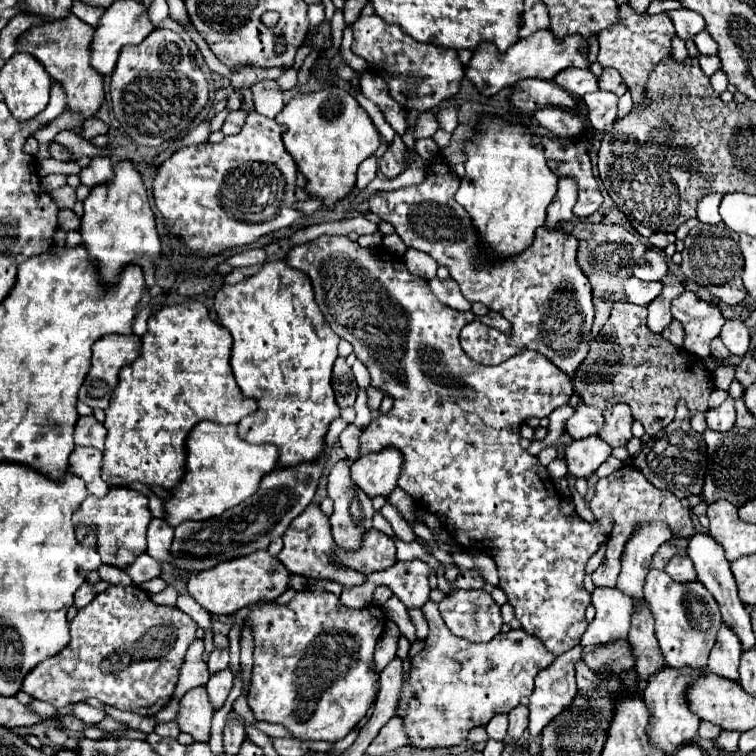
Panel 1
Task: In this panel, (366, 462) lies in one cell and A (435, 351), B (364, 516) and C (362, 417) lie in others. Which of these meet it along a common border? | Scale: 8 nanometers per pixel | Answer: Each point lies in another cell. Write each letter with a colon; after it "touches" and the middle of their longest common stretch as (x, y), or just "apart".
A: touches (397, 450)
B: touches (356, 483)
C: apart

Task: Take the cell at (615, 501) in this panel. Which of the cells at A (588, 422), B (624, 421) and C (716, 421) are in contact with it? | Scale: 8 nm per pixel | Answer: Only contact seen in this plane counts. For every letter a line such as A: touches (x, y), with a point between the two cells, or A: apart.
A: apart
B: apart
C: apart

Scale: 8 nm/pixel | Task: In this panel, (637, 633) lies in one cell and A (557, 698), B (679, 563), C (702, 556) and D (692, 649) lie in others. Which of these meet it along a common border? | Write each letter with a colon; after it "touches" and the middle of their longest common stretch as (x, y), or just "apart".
A: apart
B: apart
C: apart
D: touches (656, 636)

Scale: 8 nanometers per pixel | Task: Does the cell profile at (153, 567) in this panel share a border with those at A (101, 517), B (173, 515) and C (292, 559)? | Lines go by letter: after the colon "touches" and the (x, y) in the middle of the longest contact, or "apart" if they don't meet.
A: touches (134, 558)
B: apart
C: apart

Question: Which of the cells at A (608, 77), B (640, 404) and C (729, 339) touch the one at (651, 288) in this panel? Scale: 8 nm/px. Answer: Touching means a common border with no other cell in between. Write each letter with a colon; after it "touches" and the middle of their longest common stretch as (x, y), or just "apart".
A: apart
B: touches (635, 303)
C: apart

